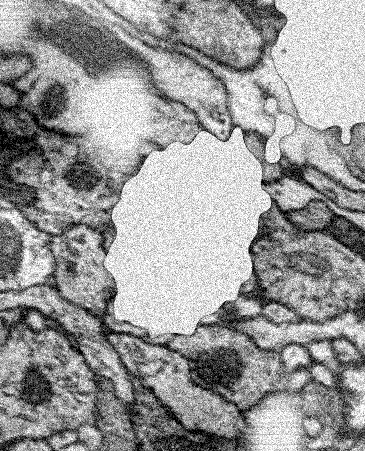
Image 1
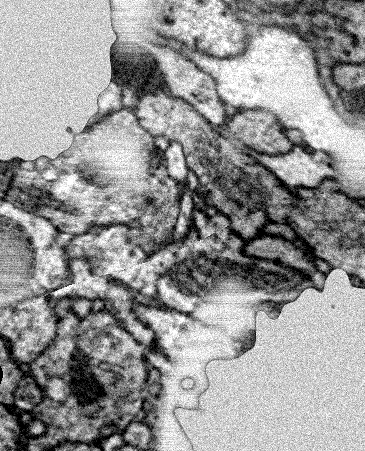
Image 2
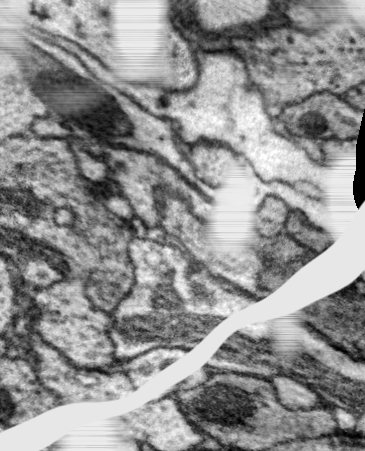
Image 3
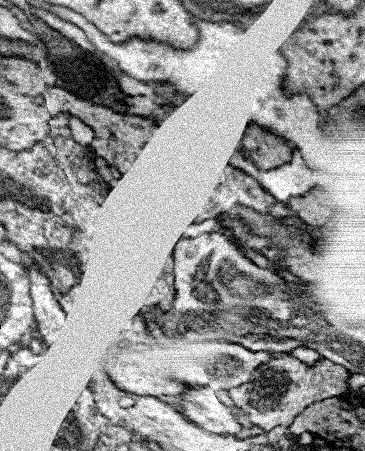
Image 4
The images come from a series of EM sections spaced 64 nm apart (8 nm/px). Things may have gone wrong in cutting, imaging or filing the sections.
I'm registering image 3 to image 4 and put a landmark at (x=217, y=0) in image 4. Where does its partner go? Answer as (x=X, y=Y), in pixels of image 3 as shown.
(x=215, y=25)

